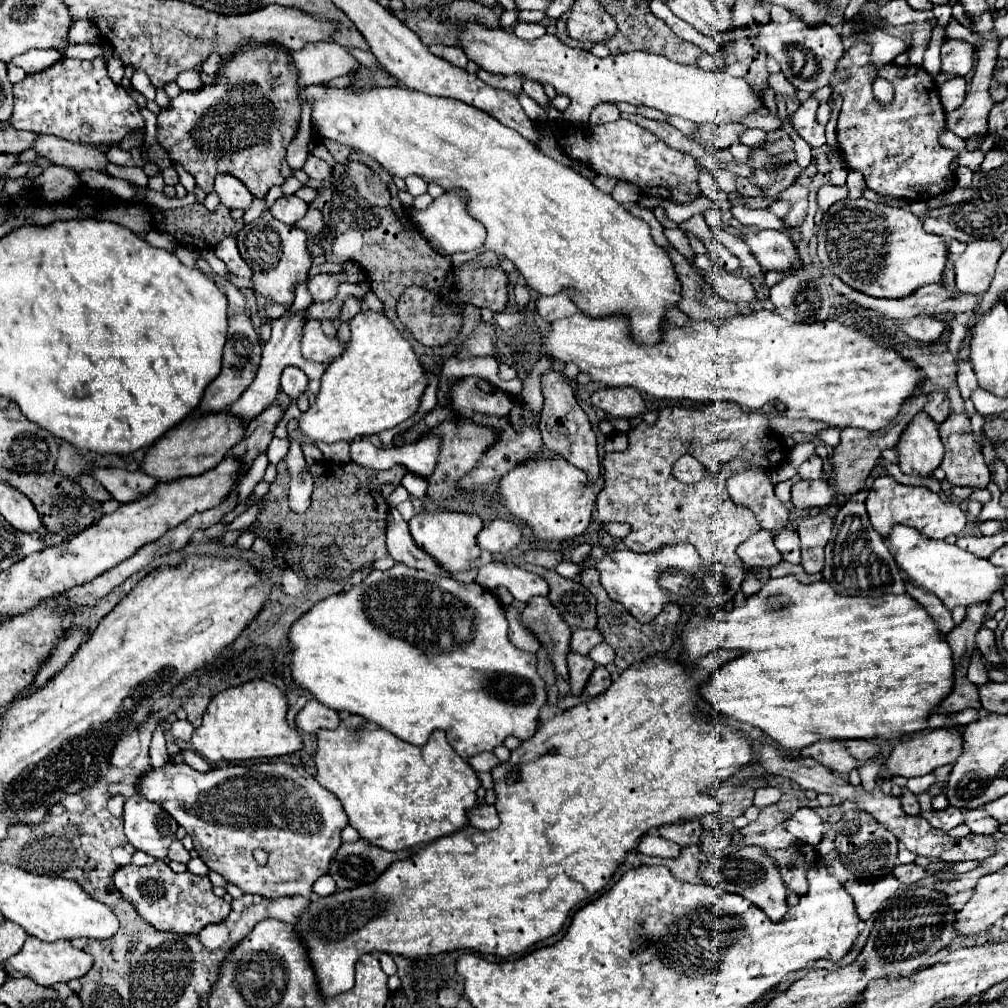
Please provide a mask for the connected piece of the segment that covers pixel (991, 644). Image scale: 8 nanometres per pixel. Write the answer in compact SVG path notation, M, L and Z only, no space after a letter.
M985 627L979 629L979 633L977 633L977 649L983 653L983 657L985 657L989 663L993 663L993 665L1003 663L1003 659L997 655L995 633L993 633L993 631L989 631L989 629L985 629Z

